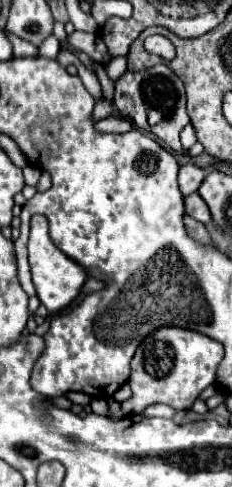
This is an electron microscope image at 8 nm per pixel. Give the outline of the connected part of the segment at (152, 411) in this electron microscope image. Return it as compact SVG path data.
M149 405L141 415L145 417L173 417L175 415L175 409L169 407L169 405Z

